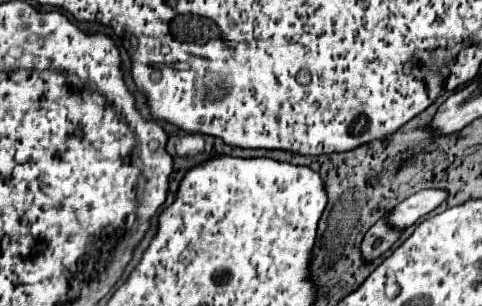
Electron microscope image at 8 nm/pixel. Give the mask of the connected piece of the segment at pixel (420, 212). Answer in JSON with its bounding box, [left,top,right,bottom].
[387,190,445,230]

